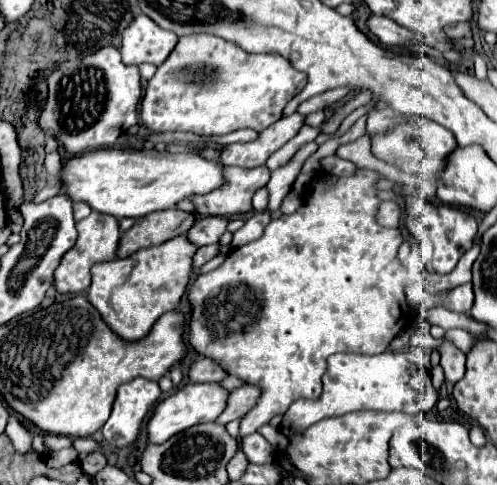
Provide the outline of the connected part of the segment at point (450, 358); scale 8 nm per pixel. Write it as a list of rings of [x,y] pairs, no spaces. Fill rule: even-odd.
[[[442,342],[438,346],[440,352],[440,366],[446,374],[446,380],[458,382],[464,376],[464,364],[466,364],[466,354],[452,342]]]

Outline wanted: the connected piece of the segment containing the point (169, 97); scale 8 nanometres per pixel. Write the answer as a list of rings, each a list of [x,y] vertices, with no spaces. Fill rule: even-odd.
[[[210,34],[184,36],[148,82],[140,118],[156,132],[182,130],[200,136],[222,136],[240,128],[262,132],[282,118],[286,104],[304,86],[306,74],[278,54],[250,54]],[[192,74],[202,80],[192,80]]]

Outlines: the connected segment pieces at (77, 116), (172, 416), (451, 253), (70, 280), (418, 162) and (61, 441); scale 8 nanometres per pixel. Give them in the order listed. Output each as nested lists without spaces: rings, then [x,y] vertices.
[[[102,46],[98,52],[92,52],[92,54],[86,54],[78,60],[66,60],[62,64],[58,64],[54,68],[54,72],[50,72],[48,76],[48,98],[46,98],[46,104],[38,116],[38,128],[46,134],[52,134],[56,140],[60,140],[60,144],[64,146],[66,154],[70,156],[78,156],[82,152],[90,152],[90,150],[98,150],[98,148],[110,148],[114,146],[114,142],[118,140],[120,134],[124,134],[128,128],[132,128],[136,122],[138,122],[138,102],[140,102],[140,92],[142,92],[142,86],[140,86],[140,72],[138,72],[138,66],[124,66],[122,60],[120,60],[120,50],[114,48],[114,46]]]
[[[210,382],[210,384],[186,384],[178,390],[174,390],[170,396],[166,396],[156,408],[154,408],[154,416],[148,422],[148,438],[152,444],[160,444],[164,440],[168,440],[170,436],[192,428],[196,424],[202,422],[214,422],[222,408],[226,408],[226,396],[230,394],[230,390],[226,390],[222,384],[218,382]]]
[[[408,196],[406,198],[406,212],[408,212],[408,228],[410,228],[410,220],[420,220],[422,226],[428,230],[428,238],[432,240],[434,244],[434,270],[438,274],[448,274],[454,270],[454,266],[458,264],[458,260],[462,258],[462,254],[472,246],[472,240],[476,236],[476,230],[478,230],[478,224],[476,220],[462,212],[462,210],[456,210],[448,204],[432,204],[432,202],[426,202],[424,198],[420,196]]]
[[[92,212],[88,218],[76,222],[76,230],[78,230],[78,240],[74,244],[72,250],[68,250],[62,256],[60,266],[54,272],[54,286],[58,292],[62,294],[70,294],[70,292],[84,292],[90,288],[90,268],[96,262],[104,262],[104,260],[114,260],[116,258],[116,250],[120,244],[120,226],[118,226],[118,218],[114,216],[106,216],[102,212]]]
[[[412,118],[410,122],[396,126],[390,134],[372,136],[372,154],[376,158],[390,162],[404,172],[414,170],[416,174],[424,174],[430,180],[438,180],[442,168],[446,168],[446,160],[450,158],[450,152],[454,152],[454,146],[456,140],[448,132],[448,128],[442,128],[440,124],[426,118]]]
[[[44,434],[44,443],[52,451],[72,447],[72,438],[63,435]]]

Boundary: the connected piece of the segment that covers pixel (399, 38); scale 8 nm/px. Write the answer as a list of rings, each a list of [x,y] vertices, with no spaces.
[[[370,16],[366,20],[366,26],[382,44],[390,44],[390,46],[410,44],[412,34],[394,20],[390,20],[388,16]]]

